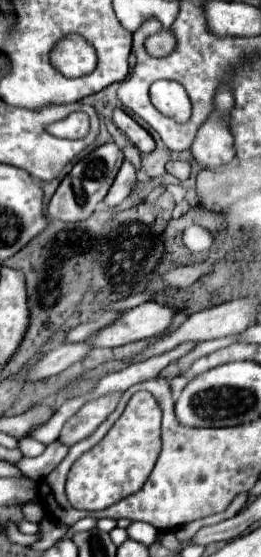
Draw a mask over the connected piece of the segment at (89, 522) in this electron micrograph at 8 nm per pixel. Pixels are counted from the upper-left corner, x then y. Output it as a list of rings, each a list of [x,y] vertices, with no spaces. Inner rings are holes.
[[[86,517],[75,523],[73,526],[71,526],[71,529],[69,529],[69,533],[65,535],[65,537],[73,537],[73,533],[75,531],[90,531],[96,526],[97,519],[92,517]]]

